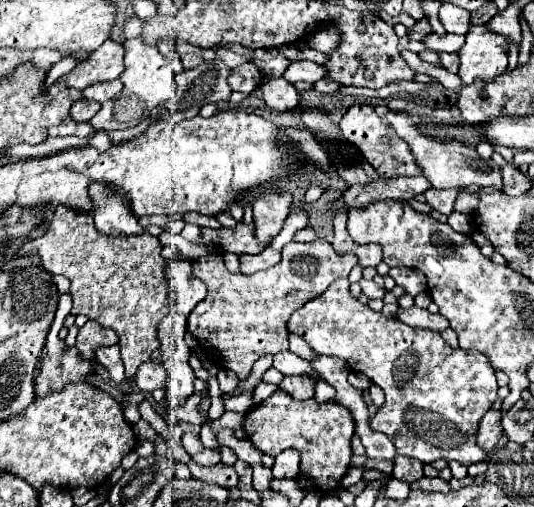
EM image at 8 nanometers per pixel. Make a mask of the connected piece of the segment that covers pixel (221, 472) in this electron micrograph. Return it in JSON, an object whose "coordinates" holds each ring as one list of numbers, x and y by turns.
{"coordinates":[[218,462,216,466,212,468,202,468,202,466,196,466,196,470,192,472,196,478,204,480,204,482,214,482,214,484,220,484,220,486,226,486,226,488,236,488,240,484,240,478,238,474,234,472,234,466,226,466,222,462]]}

